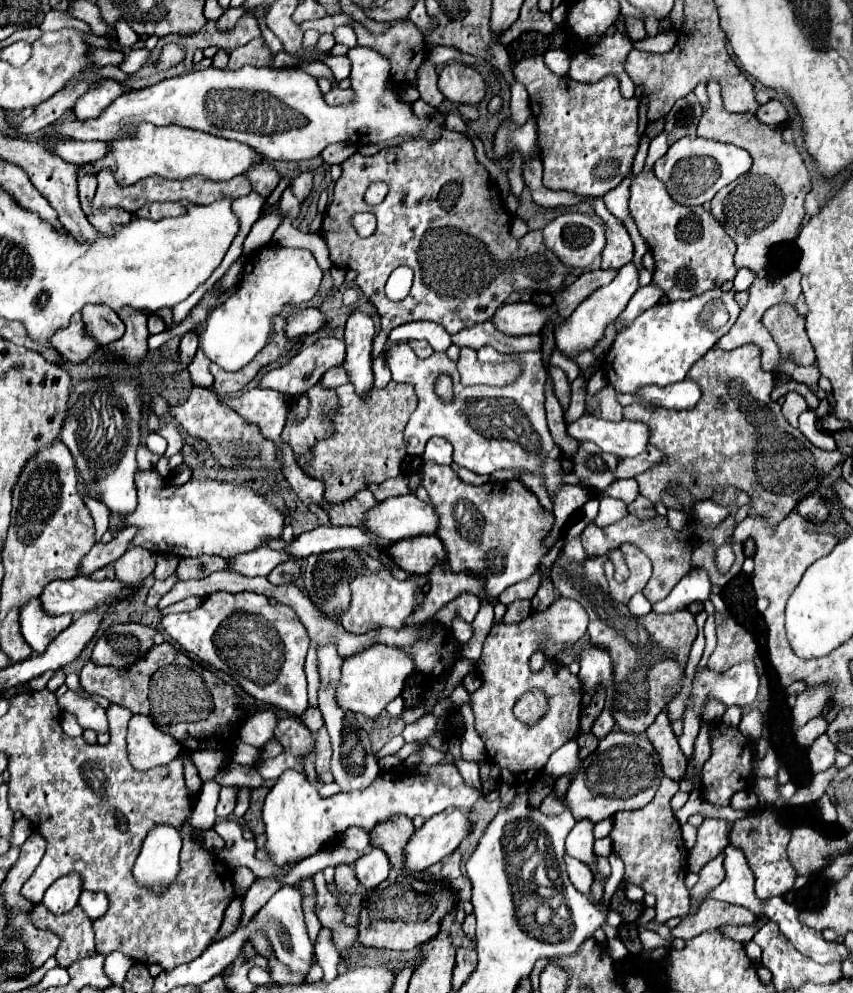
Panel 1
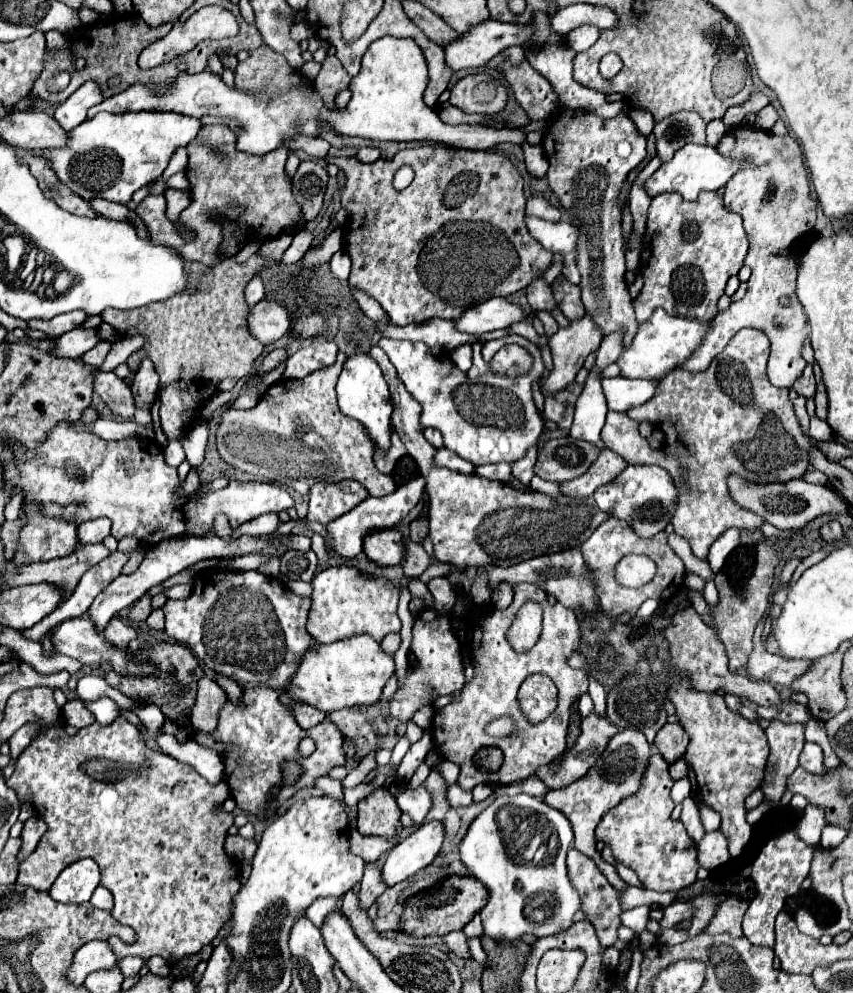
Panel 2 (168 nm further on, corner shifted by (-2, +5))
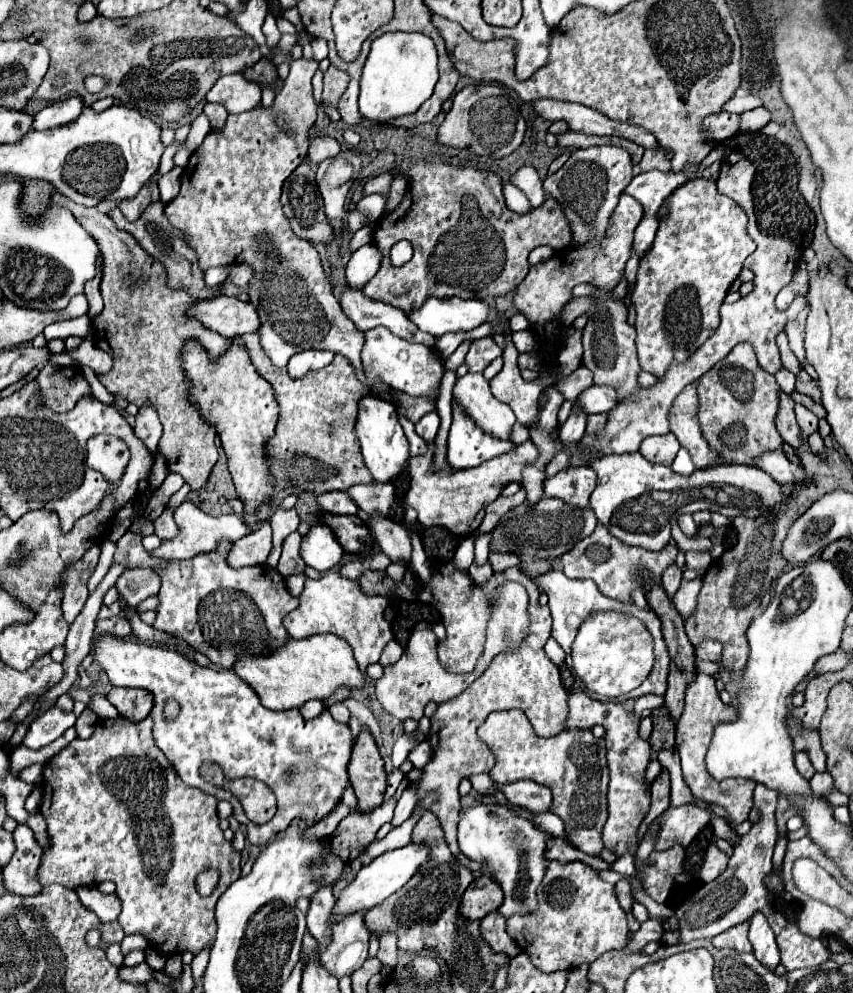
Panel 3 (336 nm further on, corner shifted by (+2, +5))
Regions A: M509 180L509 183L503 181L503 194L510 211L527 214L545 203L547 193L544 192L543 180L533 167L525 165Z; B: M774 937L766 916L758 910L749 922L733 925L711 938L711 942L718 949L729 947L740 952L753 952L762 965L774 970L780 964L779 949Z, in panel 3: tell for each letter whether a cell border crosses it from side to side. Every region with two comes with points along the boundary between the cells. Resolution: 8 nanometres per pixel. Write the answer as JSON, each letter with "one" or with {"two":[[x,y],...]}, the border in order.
{"A":{"two":[[510,182],[523,193],[532,208]]},"B":{"two":[[749,922],[746,934],[753,951]]}}

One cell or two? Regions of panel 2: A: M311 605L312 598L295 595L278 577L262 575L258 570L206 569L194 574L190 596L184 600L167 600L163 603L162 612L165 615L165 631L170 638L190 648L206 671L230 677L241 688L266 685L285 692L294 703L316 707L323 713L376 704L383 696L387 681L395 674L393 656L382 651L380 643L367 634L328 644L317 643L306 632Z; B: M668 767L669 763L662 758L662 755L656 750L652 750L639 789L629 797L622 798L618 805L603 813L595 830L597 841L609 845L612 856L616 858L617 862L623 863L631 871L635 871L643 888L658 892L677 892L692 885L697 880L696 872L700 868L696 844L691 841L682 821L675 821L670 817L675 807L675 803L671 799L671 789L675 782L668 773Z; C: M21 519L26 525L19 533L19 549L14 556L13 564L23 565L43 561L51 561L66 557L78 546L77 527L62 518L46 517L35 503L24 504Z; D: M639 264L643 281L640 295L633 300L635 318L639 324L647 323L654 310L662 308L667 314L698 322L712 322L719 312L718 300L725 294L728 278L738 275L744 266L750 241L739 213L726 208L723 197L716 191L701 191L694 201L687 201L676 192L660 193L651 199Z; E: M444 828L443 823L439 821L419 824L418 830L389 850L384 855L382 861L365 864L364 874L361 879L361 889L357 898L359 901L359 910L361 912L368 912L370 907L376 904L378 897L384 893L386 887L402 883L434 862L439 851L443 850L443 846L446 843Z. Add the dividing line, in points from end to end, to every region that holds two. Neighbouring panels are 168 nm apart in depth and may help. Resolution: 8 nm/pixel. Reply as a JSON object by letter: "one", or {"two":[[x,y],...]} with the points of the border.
{"A":{"two":[[313,640],[305,650],[297,668],[282,690]]},"B":"one","C":"one","D":"one","E":{"two":[[382,861],[380,864],[380,877],[386,886]]}}

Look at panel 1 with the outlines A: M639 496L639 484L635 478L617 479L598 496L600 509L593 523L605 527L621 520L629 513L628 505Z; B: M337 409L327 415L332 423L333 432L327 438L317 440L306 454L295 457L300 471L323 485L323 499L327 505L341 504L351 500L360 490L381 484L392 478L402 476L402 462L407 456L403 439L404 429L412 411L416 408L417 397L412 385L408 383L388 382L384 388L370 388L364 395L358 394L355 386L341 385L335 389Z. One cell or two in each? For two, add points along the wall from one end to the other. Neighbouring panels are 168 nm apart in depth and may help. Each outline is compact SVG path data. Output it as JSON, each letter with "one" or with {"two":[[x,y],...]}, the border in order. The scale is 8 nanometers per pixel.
{"A":{"two":[[601,494],[617,497],[627,505]]},"B":"one"}

